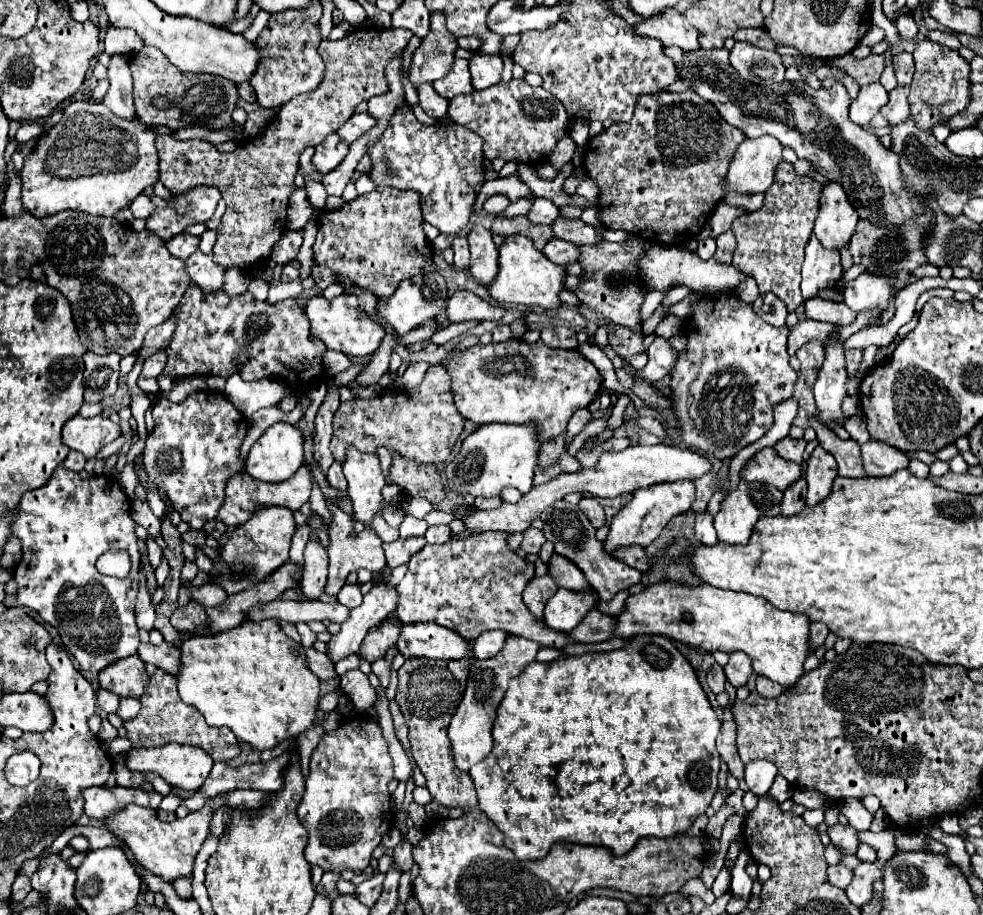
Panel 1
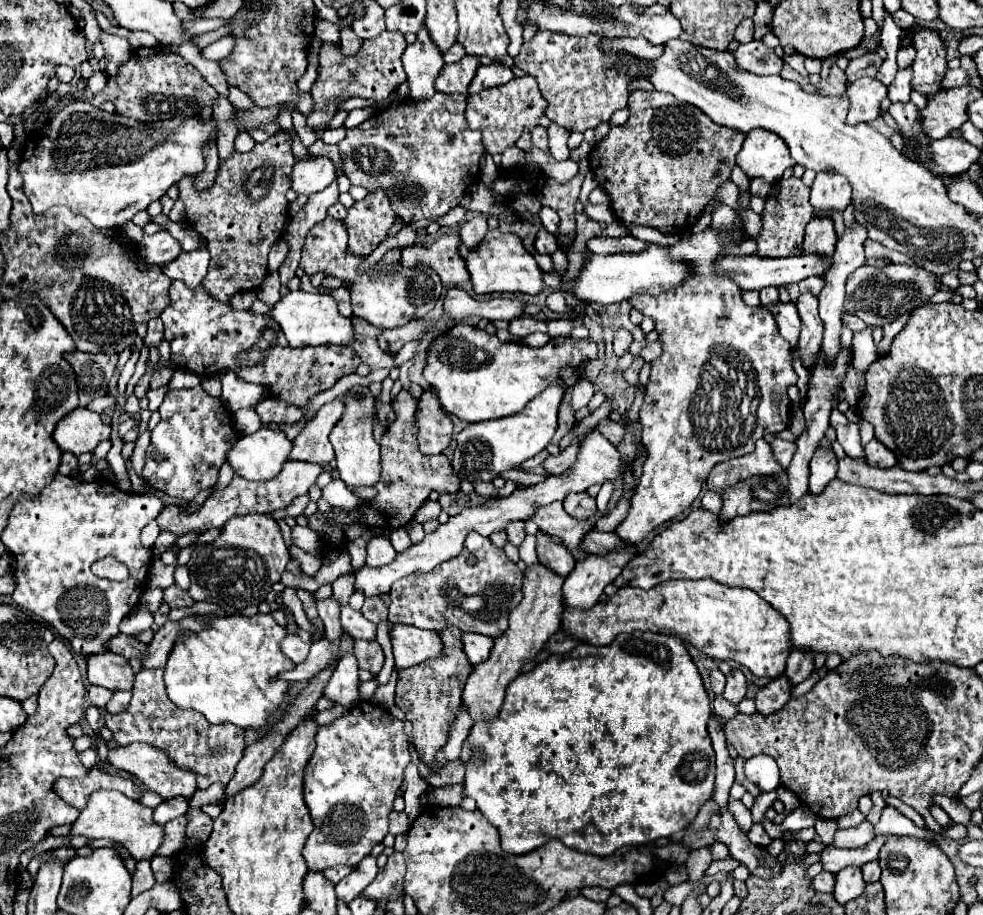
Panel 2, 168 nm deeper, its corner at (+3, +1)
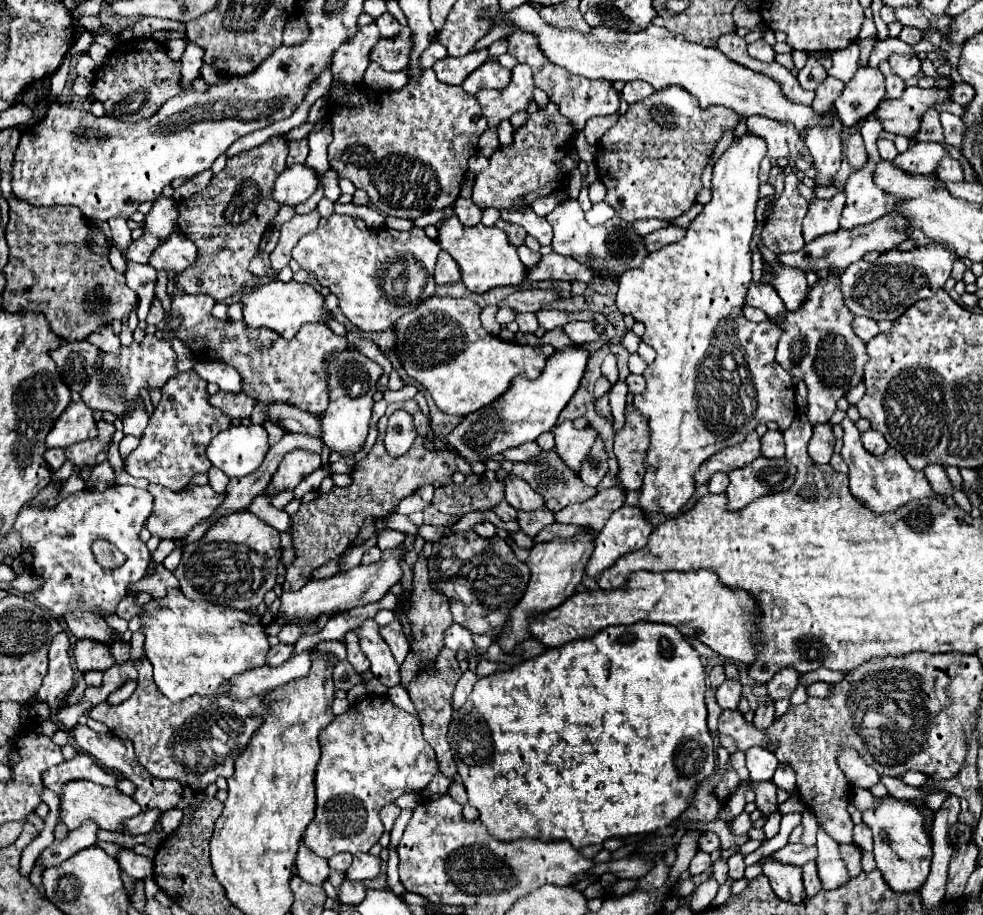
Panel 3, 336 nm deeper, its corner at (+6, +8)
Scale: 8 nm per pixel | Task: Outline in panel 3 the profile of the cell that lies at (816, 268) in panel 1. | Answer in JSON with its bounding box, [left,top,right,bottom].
[803,192,845,242]

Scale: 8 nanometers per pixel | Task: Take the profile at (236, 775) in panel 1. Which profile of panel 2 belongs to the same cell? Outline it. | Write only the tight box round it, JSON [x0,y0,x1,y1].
[154,797,190,825]

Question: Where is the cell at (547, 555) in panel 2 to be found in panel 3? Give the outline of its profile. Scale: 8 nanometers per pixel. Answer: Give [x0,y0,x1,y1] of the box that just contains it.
[517,508,555,538]

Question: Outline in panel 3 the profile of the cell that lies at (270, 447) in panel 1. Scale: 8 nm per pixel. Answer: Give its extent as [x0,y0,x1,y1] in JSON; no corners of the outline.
[207,426,269,478]

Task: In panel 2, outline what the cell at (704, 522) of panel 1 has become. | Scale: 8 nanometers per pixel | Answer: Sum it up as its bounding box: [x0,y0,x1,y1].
[702,491,722,513]

